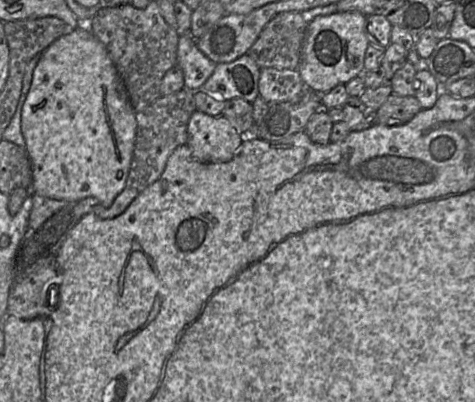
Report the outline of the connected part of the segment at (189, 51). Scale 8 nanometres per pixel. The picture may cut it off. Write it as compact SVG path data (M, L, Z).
M189 33L179 35L176 66L183 71L184 88L191 91L201 90L216 65L217 63L200 51L196 39Z

